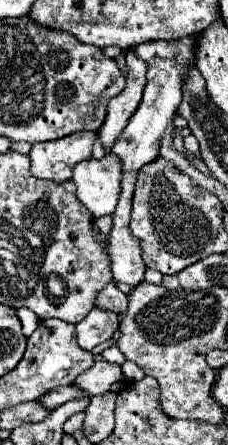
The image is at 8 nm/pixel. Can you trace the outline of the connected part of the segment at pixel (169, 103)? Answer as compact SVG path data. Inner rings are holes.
M188 36L176 42L166 42L166 40L152 40L146 44L140 44L134 48L136 56L146 62L148 66L148 84L144 88L144 98L136 110L136 114L130 118L126 132L118 138L118 144L114 144L112 152L120 158L122 162L122 196L116 208L116 230L124 230L130 224L130 210L132 210L132 196L134 196L134 184L138 178L140 168L146 164L154 162L158 158L158 148L160 148L160 138L166 130L166 126L172 122L176 116L176 108L182 100L182 84L184 84L184 74L186 68L194 62L194 48L196 48L196 38Z

